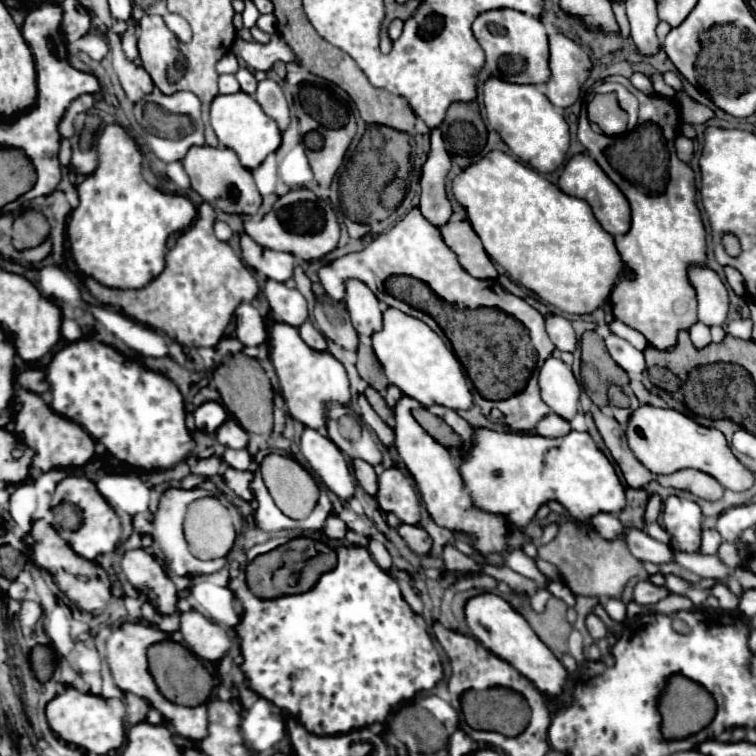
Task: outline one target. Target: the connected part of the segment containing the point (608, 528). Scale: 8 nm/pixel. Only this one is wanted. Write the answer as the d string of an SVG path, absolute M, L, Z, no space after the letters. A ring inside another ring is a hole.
M598 513L588 523L592 523L592 527L606 539L614 539L624 533L624 525L620 523L620 519L610 513Z

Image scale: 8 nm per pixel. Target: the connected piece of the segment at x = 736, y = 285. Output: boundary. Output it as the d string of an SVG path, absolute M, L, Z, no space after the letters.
M724 267L724 271L726 271L726 281L734 289L734 293L740 295L740 297L744 297L746 289L744 289L744 279L742 279L740 271L736 271L734 267Z

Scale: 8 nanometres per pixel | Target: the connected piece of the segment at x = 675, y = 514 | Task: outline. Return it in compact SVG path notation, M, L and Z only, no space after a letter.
M668 497L664 501L664 529L672 535L672 547L680 551L698 551L702 511L694 501Z

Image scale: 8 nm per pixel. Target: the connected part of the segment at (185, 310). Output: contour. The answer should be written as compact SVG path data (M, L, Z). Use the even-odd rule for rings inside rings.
M208 203L198 207L196 219L166 255L164 271L142 289L110 289L86 277L88 291L102 305L118 305L126 315L142 325L160 329L180 345L214 347L240 303L250 303L258 295L258 283L252 271L238 259L232 247L214 235L216 213Z

